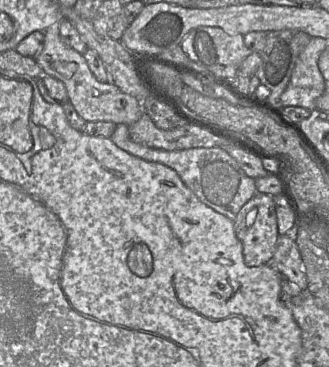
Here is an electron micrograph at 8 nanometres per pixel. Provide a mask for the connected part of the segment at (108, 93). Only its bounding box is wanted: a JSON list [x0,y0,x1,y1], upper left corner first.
[34,22,143,125]

